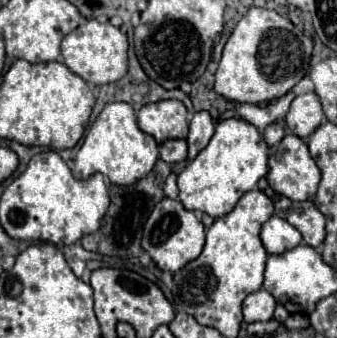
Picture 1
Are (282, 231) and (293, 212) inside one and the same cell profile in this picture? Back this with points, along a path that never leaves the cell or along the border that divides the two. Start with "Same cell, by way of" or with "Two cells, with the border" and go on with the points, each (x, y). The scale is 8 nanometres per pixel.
Two cells, with the border (274, 214), (288, 221), (301, 233), (302, 244)

